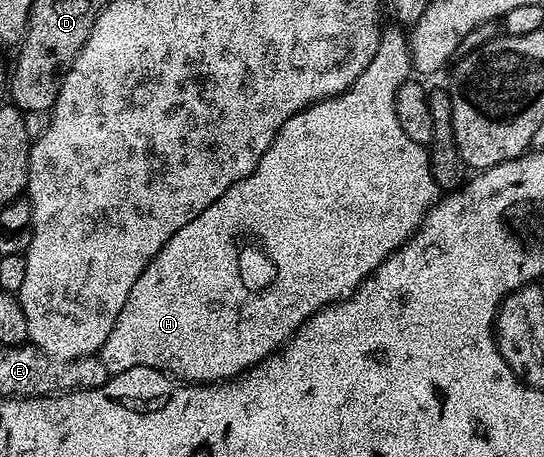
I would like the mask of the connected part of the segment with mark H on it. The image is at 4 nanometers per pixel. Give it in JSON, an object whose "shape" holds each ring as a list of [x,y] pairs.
{"shape":[[[384,28],[375,57],[369,67],[365,67],[365,71],[361,71],[359,78],[347,88],[347,92],[338,93],[324,101],[316,101],[314,105],[289,118],[279,129],[279,134],[275,136],[265,155],[261,155],[254,171],[245,175],[245,179],[233,183],[233,187],[229,187],[229,191],[225,191],[221,199],[209,203],[209,207],[205,207],[205,211],[201,211],[197,219],[189,219],[189,223],[185,223],[185,227],[181,227],[177,235],[173,235],[173,239],[169,239],[169,243],[165,243],[165,247],[157,251],[145,271],[141,271],[137,283],[133,283],[133,291],[129,291],[125,299],[125,307],[121,307],[121,315],[117,315],[117,323],[113,323],[113,331],[109,331],[109,339],[105,339],[97,354],[101,363],[107,365],[108,372],[114,375],[129,371],[131,367],[149,367],[167,375],[179,373],[178,380],[183,383],[229,381],[244,370],[260,365],[266,357],[279,350],[318,309],[324,309],[332,301],[341,301],[344,297],[351,296],[358,285],[394,249],[400,249],[418,231],[423,216],[437,200],[437,186],[430,173],[429,152],[424,145],[413,143],[413,139],[405,135],[395,111],[397,91],[412,73],[408,38],[404,34],[402,37],[393,29]]]}

